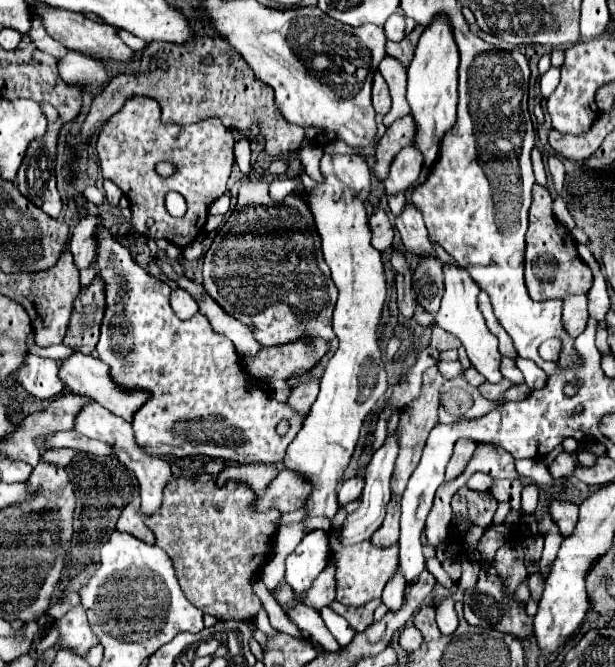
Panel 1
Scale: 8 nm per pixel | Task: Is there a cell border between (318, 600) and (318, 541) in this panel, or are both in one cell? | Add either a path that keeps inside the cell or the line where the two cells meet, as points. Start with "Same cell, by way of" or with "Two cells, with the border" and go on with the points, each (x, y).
Two cells, with the border (296, 595), (305, 596), (305, 592), (309, 591), (314, 579), (323, 571), (325, 564), (330, 559)

